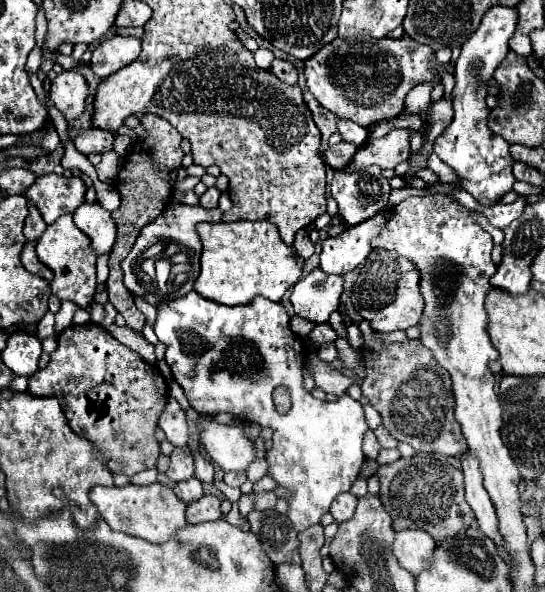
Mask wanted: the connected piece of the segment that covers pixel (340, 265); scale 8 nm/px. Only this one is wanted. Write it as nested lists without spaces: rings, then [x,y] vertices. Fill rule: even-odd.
[[[386,212],[376,214],[360,226],[346,228],[344,234],[324,240],[320,252],[320,270],[326,274],[346,274],[364,262],[372,252],[370,240],[384,224],[384,216]]]

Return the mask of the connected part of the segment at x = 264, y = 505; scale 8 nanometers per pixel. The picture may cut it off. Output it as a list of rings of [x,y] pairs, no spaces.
[[[260,492],[260,494],[254,494],[254,510],[268,510],[268,508],[274,508],[276,504],[276,494],[274,492]]]

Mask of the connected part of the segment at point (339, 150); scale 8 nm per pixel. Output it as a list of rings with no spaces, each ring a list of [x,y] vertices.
[[[340,142],[336,146],[330,146],[326,150],[326,162],[334,168],[334,170],[342,170],[352,162],[352,156],[356,154],[356,146],[352,146],[350,142]]]

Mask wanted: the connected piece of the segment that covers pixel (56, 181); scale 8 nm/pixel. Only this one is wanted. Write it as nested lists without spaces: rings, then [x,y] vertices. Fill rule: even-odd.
[[[44,174],[24,190],[24,196],[40,210],[46,224],[62,214],[72,214],[84,202],[86,186],[80,178]]]

